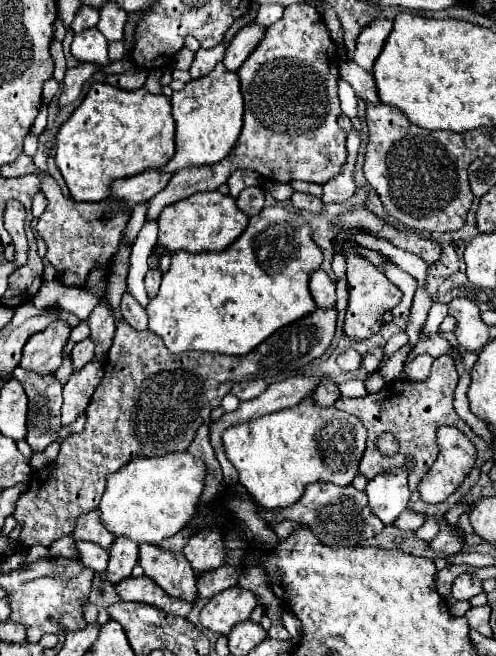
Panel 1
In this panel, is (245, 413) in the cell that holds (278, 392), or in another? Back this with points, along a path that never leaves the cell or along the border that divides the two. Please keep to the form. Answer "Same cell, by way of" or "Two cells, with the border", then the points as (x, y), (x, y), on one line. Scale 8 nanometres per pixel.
Same cell, by way of (261, 404)

